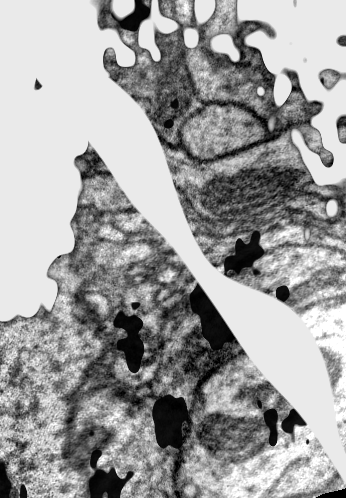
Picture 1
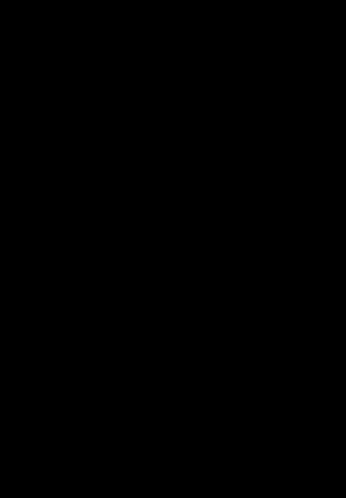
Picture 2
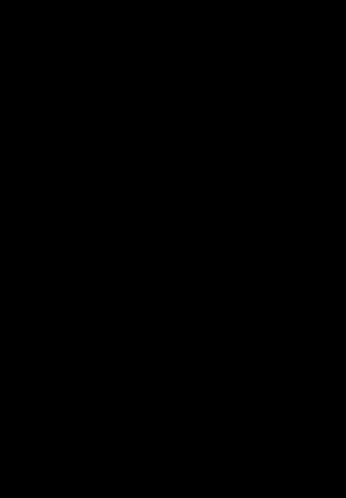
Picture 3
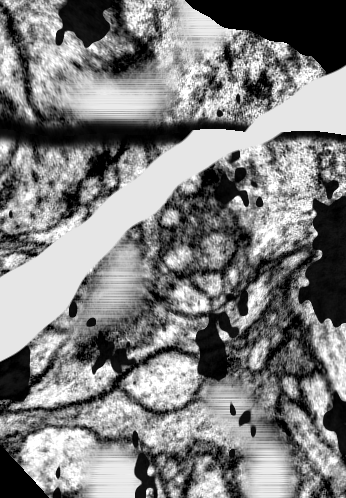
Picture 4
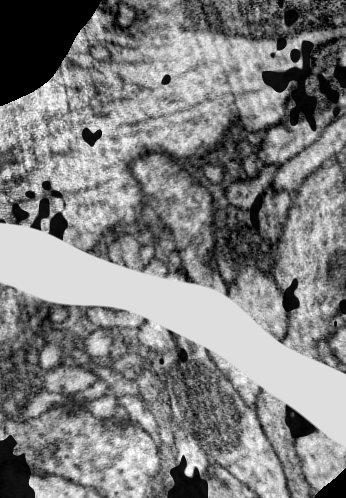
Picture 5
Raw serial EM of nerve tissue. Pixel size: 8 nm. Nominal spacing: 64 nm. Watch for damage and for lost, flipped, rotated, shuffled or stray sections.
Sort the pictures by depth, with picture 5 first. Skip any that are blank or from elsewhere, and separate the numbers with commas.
5, 4, 1

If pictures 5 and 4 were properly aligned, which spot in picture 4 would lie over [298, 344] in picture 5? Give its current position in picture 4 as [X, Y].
[136, 420]

